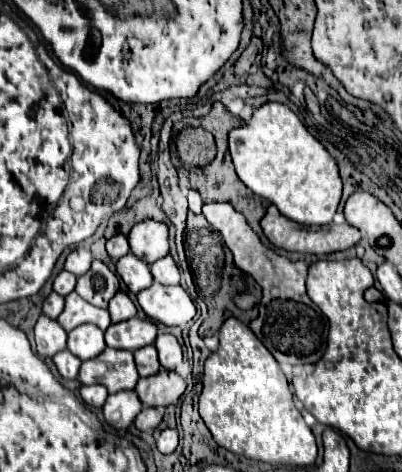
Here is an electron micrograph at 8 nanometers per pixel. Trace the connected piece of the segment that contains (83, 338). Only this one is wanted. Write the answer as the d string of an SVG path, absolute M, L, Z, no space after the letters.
M93 324L77 326L75 330L69 332L67 348L79 360L91 360L91 358L99 356L105 350L103 332L97 326L93 326Z

